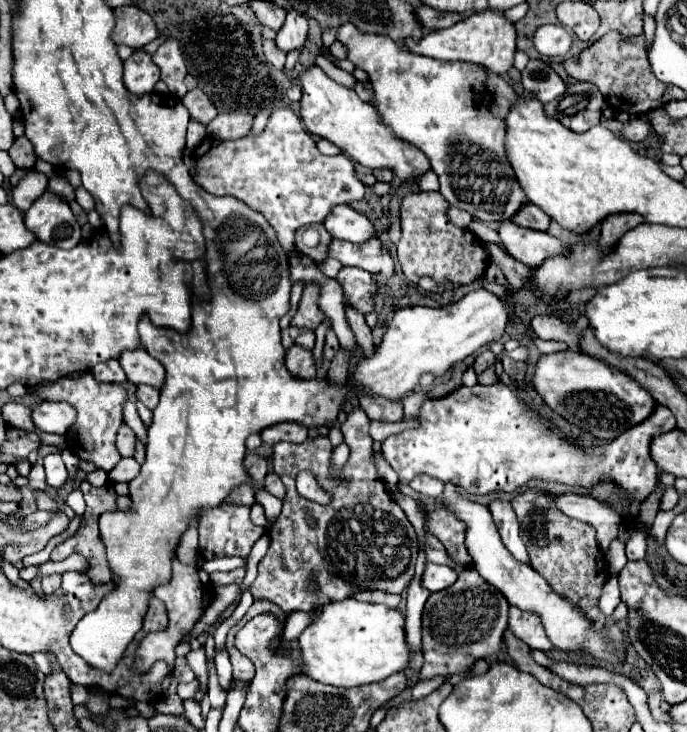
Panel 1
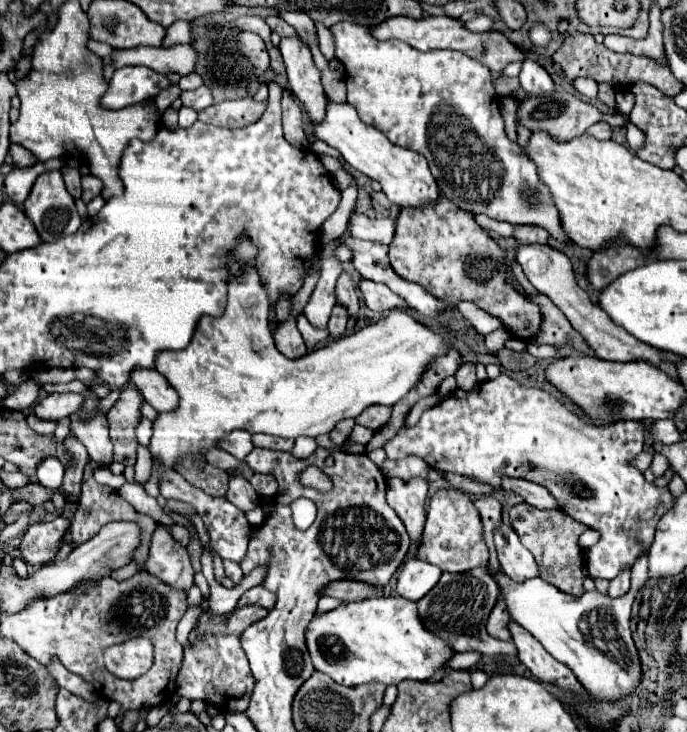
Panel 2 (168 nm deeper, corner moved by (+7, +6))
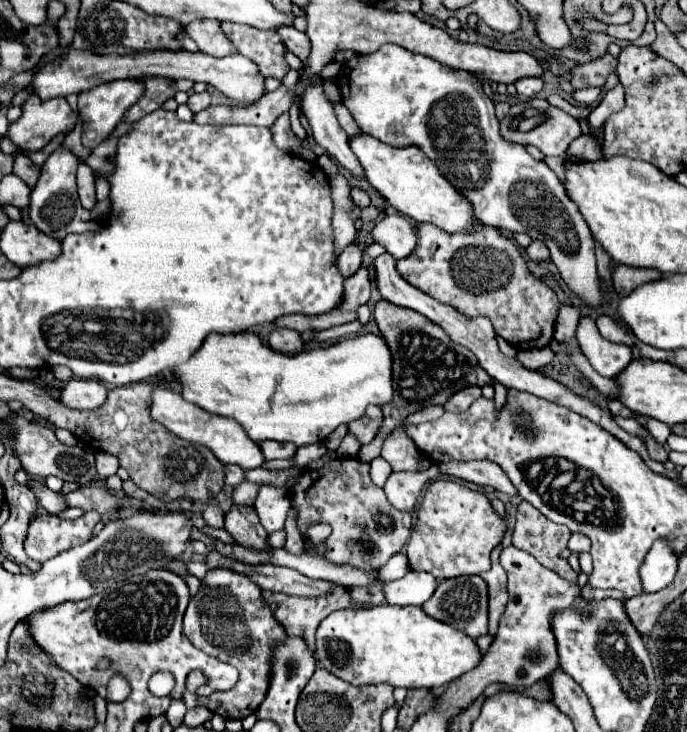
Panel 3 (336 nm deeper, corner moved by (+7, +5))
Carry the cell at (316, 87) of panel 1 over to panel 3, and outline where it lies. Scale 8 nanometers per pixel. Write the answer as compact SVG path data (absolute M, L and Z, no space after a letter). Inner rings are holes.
M360 134L358 138L350 138L348 144L364 168L366 180L400 214L410 216L416 222L436 224L448 232L462 232L472 226L472 218L474 218L472 206L468 206L468 200L464 200L454 190L454 186L450 186L450 182L436 170L436 166L424 156L420 148L388 146L378 138L372 138L370 134Z

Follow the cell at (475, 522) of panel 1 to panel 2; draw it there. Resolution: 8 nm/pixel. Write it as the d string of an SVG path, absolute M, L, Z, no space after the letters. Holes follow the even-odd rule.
M504 573L492 575L498 581L500 591L504 591L512 619L530 631L554 659L564 663L594 699L614 703L630 697L640 687L642 665L630 631L630 611L640 583L634 581L630 593L616 599L598 591L574 597L538 577L514 585Z

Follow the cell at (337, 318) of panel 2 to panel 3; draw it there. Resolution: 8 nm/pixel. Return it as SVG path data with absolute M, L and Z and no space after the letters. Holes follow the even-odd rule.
M360 266L356 276L344 280L344 302L340 302L340 310L358 310L362 304L370 300L370 282L368 270Z

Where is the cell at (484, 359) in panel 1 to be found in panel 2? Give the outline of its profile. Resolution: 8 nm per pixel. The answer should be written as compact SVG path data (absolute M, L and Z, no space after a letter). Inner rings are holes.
M464 363L454 377L456 377L456 389L472 391L478 385L478 381L476 381L476 365L474 363Z

